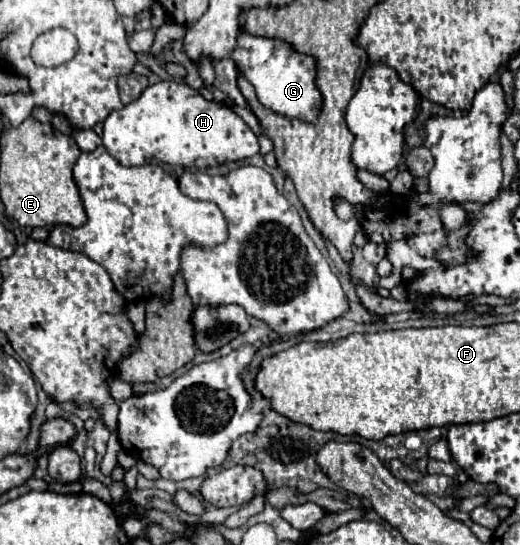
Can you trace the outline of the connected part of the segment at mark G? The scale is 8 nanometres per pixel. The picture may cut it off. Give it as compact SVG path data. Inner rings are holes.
M245 31L239 33L237 49L231 53L231 57L237 63L237 69L243 71L245 77L251 81L257 91L257 99L267 109L285 117L297 117L301 121L317 119L317 113L321 109L321 93L315 87L317 73L313 69L313 57L289 49L285 41L253 37Z

